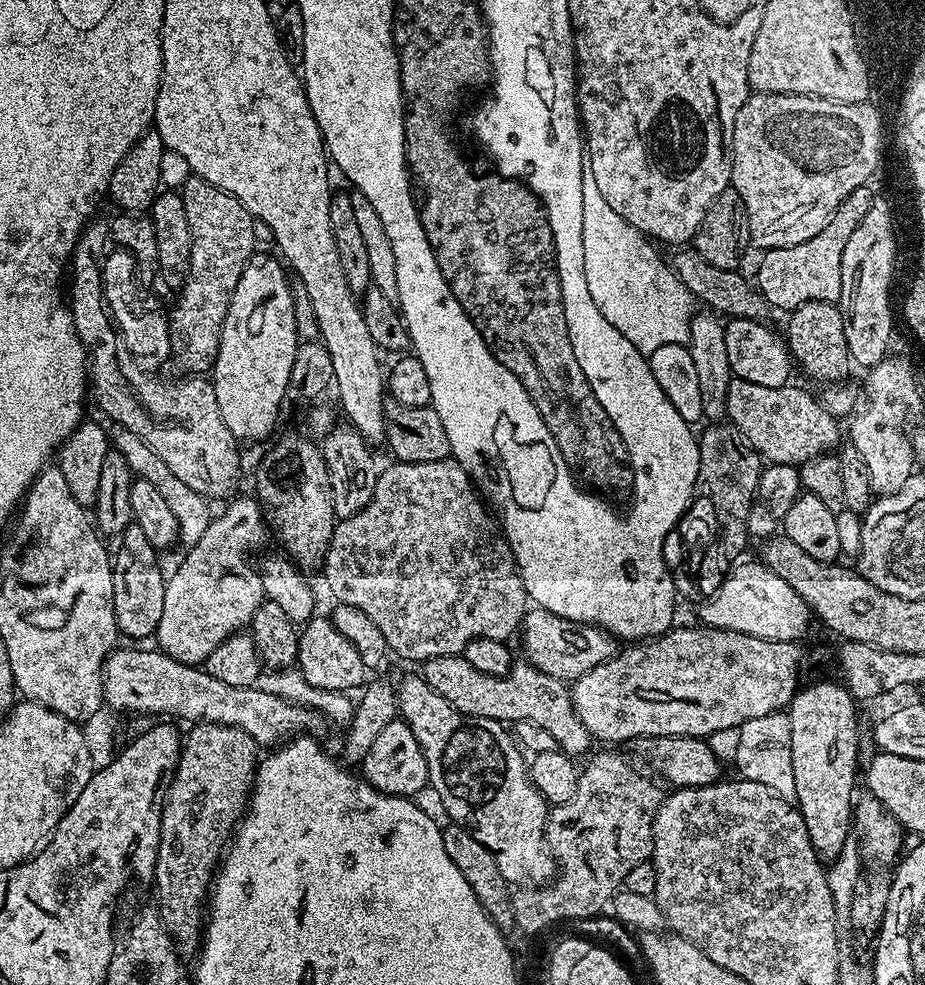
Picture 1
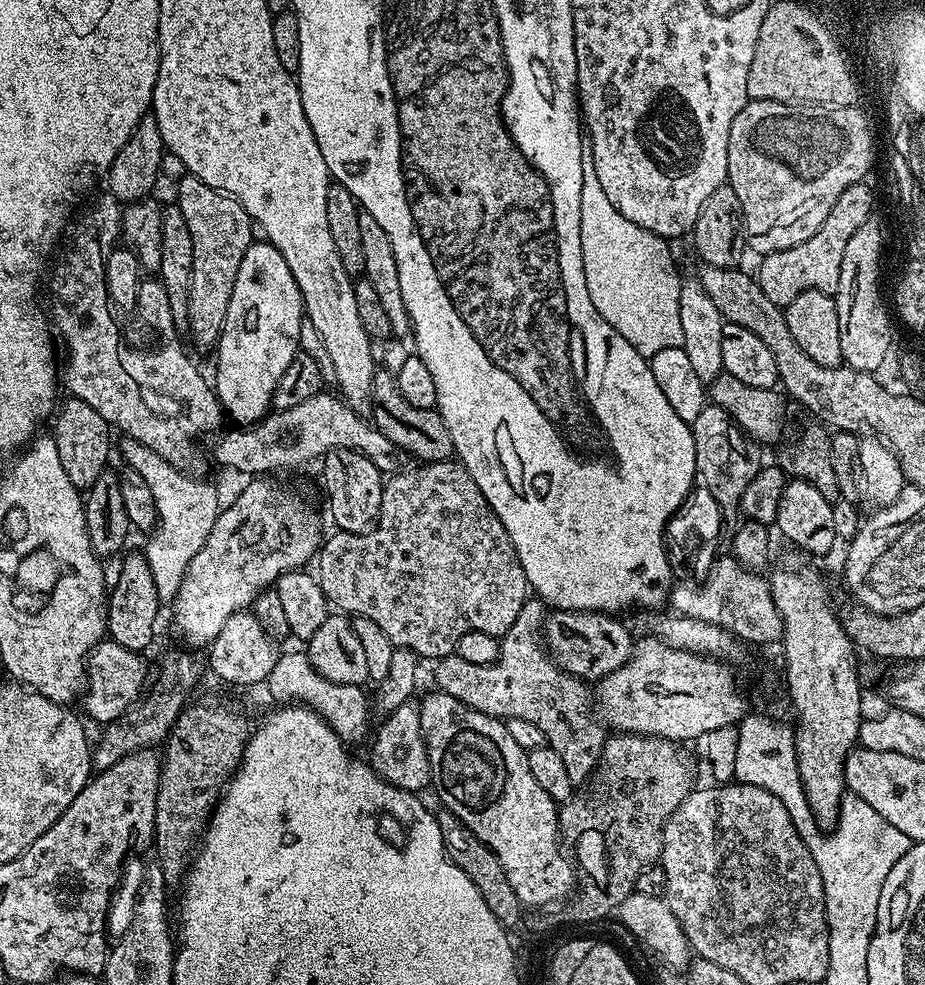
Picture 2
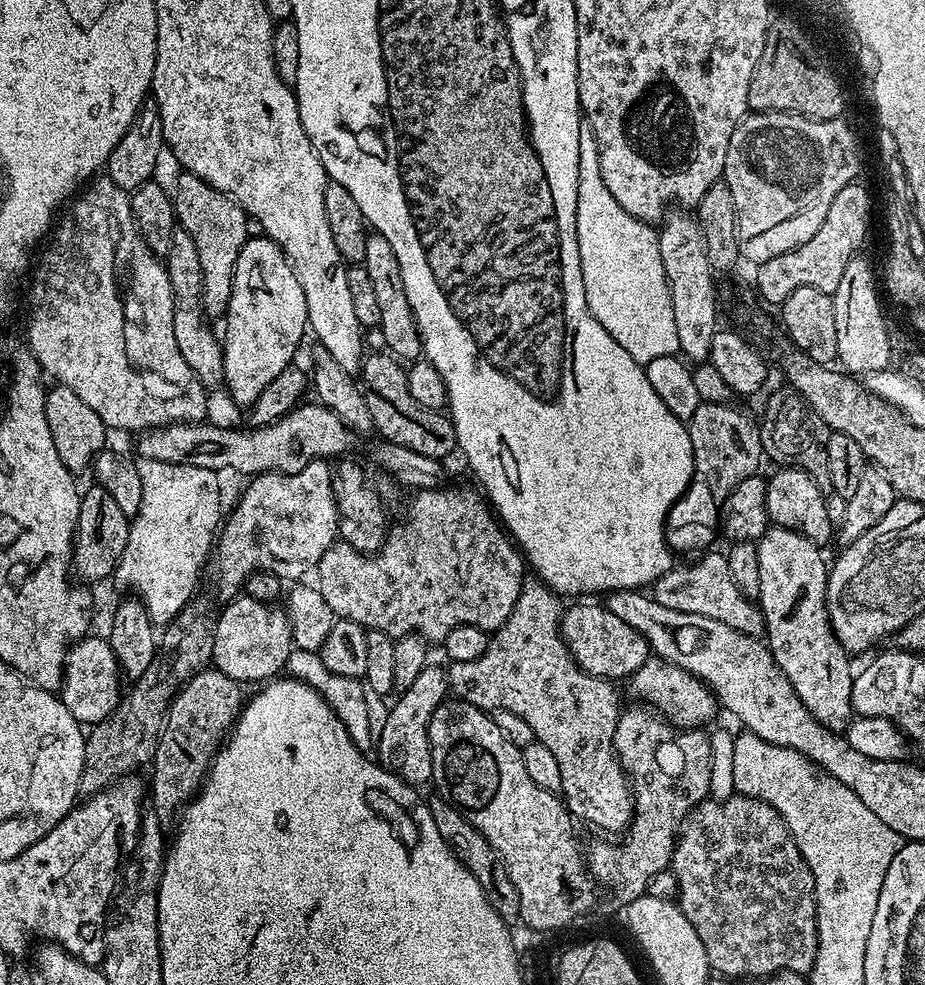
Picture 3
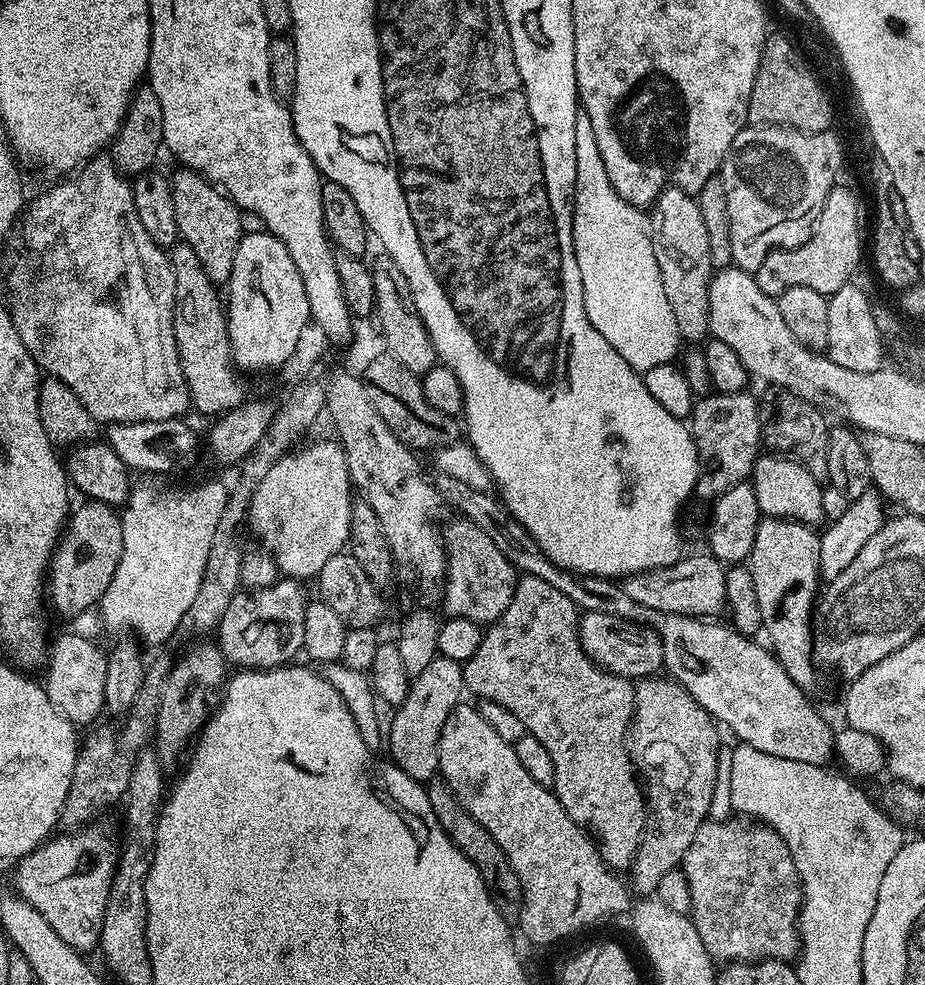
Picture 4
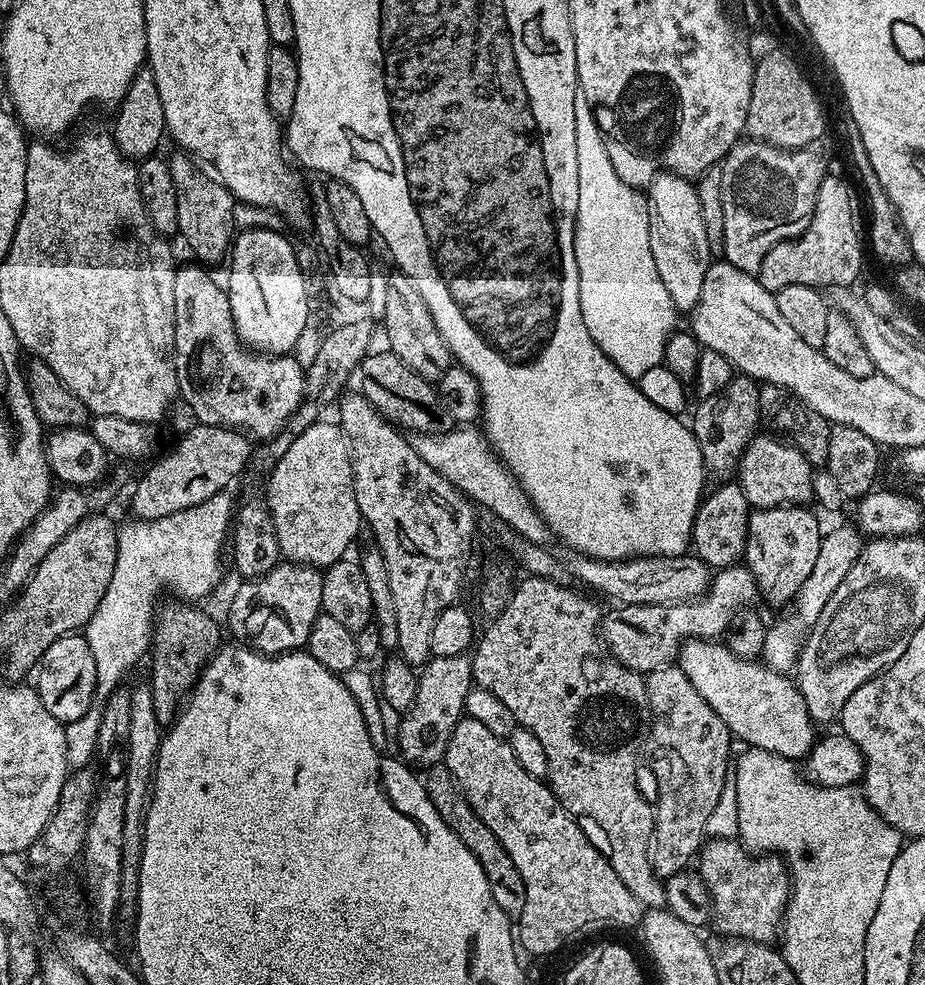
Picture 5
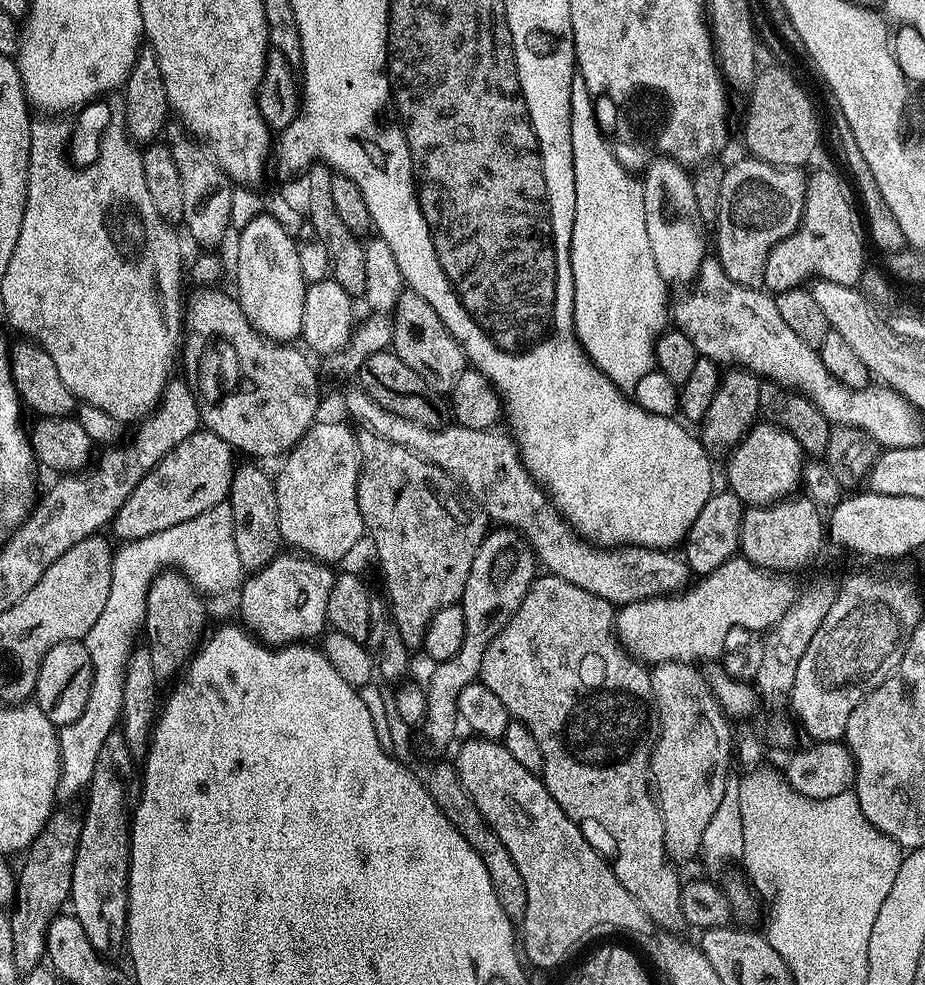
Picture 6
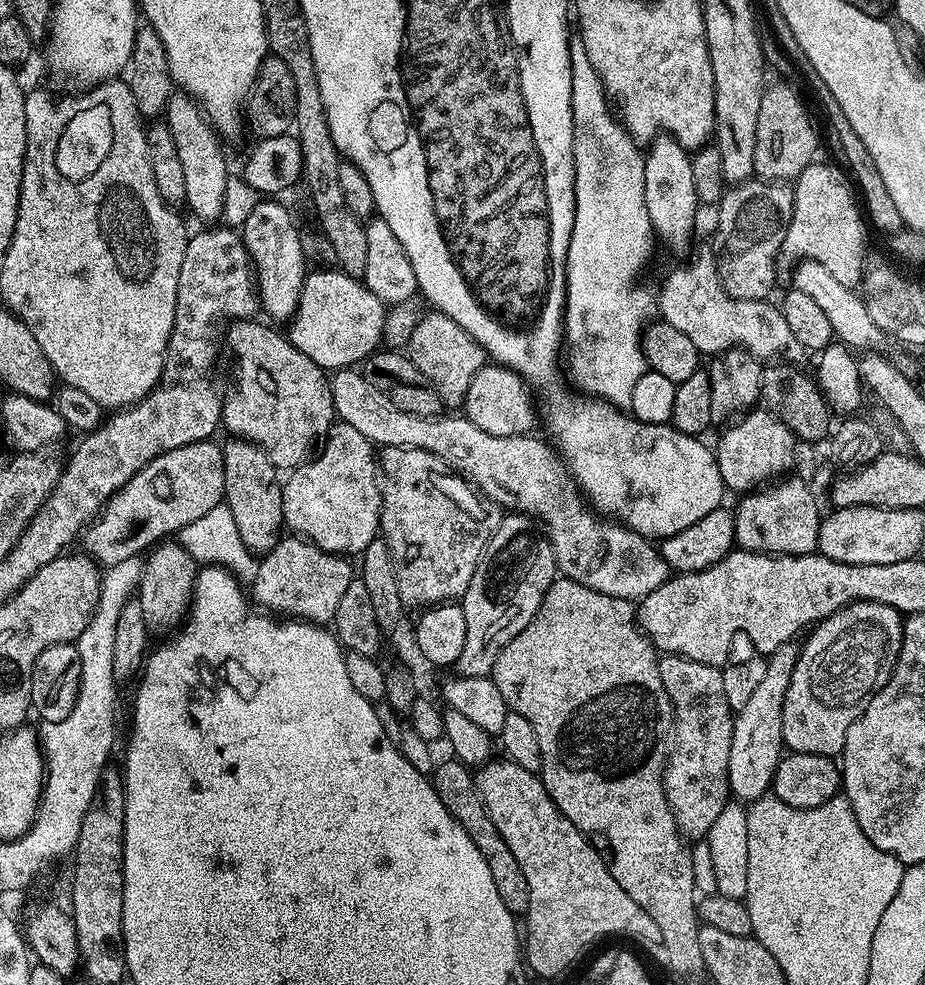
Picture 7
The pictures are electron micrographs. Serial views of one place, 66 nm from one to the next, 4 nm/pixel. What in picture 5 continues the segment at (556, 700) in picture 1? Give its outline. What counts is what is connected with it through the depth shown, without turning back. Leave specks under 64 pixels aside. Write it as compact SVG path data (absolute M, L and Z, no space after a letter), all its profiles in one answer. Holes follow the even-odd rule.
M541 576L523 577L524 581L517 583L512 590L512 596L508 600L508 604L502 611L495 613L492 625L484 632L484 637L477 639L474 644L474 651L471 653L472 661L472 678L475 687L482 690L490 690L490 694L494 694L494 698L498 698L498 702L502 702L502 706L506 706L506 710L510 710L510 714L514 714L517 725L519 727L530 730L530 734L534 734L534 738L538 738L538 742L542 742L542 750L546 752L546 762L548 763L547 783L550 785L556 799L560 805L571 816L576 817L580 829L586 834L586 838L602 853L610 862L610 866L614 866L614 874L618 874L618 878L622 878L622 886L626 886L626 890L630 890L630 894L634 894L634 898L638 898L638 902L645 909L663 909L666 905L666 894L664 893L664 880L657 876L652 870L652 858L654 848L654 808L651 803L648 804L640 797L640 788L636 785L636 763L640 760L640 743L645 743L646 737L650 732L650 725L654 719L650 710L650 702L646 694L646 686L644 685L644 676L641 673L630 670L626 666L622 666L611 652L604 647L602 637L598 631L600 621L602 619L601 609L596 609L596 604L592 600L587 600L583 596L585 593L571 592L573 589L567 584L556 584L553 580L547 580Z

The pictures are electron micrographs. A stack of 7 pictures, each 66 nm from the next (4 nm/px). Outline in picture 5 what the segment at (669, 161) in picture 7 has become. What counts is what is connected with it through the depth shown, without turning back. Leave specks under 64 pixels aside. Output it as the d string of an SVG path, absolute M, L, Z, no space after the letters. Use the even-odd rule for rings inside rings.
M658 172L648 183L648 221L650 222L650 254L658 266L658 278L670 294L677 313L688 314L696 307L702 294L706 270L713 263L714 253L706 242L706 222L702 222L702 202L698 202L695 183L687 176Z

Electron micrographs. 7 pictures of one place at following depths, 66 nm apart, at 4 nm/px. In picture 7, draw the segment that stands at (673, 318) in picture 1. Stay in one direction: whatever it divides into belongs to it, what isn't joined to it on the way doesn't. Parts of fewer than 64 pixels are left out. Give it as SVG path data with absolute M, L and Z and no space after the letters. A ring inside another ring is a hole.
M579 42L573 43L568 49L570 62L572 63L572 121L574 122L574 138L572 139L572 157L576 163L576 213L574 214L574 226L568 243L568 260L564 263L564 326L562 329L562 344L568 347L568 368L572 371L572 380L581 388L581 393L592 398L599 398L613 406L627 405L630 394L634 394L634 385L638 378L649 371L648 363L644 360L644 351L640 348L642 333L649 323L651 312L655 313L658 308L658 300L643 288L636 284L644 263L648 260L648 247L654 244L654 233L652 223L646 210L646 174L644 173L643 151L639 152L637 141L632 139L632 133L620 123L610 107L609 97L604 94L604 87L594 70L590 66L590 58L586 58L586 50Z

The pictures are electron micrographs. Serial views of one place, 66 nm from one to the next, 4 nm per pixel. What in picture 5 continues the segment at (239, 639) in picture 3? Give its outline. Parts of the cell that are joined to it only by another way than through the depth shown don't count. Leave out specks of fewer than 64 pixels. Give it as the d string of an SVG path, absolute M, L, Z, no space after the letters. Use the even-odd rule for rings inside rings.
M281 562L270 574L257 580L244 580L232 603L227 605L228 628L241 645L266 656L303 649L310 638L311 628L322 613L321 569L311 564Z

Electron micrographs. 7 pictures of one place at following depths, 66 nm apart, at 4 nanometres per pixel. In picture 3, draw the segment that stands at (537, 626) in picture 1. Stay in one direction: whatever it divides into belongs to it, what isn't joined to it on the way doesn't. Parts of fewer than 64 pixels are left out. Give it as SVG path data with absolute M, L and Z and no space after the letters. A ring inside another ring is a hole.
M584 602L573 603L576 604L573 608L565 607L560 618L560 633L570 650L570 654L578 662L578 666L582 670L586 670L586 674L598 676L602 680L620 682L623 676L624 679L632 677L650 659L650 649L644 635L638 630L626 626L626 622L622 622L622 618L615 616L609 608L604 607L603 603L580 603Z

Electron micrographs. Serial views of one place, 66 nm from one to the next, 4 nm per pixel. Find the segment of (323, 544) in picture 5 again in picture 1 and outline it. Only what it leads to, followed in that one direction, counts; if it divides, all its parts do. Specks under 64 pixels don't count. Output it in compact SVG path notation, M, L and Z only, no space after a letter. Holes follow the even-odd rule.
M248 494L244 496L241 500L233 499L228 509L225 510L221 516L213 515L209 519L206 530L202 530L202 538L198 538L198 542L194 542L185 552L188 552L184 556L184 561L177 566L173 572L170 572L170 575L166 580L166 598L162 601L162 622L158 622L156 631L154 633L154 640L157 640L159 651L165 652L170 658L174 658L178 662L183 664L191 664L193 666L200 666L207 661L207 658L210 654L214 654L214 650L218 650L218 646L222 646L222 642L226 642L226 638L237 635L241 630L247 629L251 625L252 619L254 618L254 610L258 610L258 606L265 600L265 595L263 592L263 584L261 573L251 568L248 565L248 556L247 552L251 548L256 548L259 544L264 544L270 540L270 529L264 519L264 514L260 506L260 501L256 499L255 495Z

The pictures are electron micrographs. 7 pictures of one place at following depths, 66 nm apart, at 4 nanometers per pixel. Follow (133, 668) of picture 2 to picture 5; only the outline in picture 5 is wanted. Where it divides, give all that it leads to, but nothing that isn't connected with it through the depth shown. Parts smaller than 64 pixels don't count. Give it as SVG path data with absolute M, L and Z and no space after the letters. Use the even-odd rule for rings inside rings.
M73 634L58 638L44 652L44 659L38 665L40 677L34 681L36 692L40 695L42 706L50 710L55 720L67 726L82 718L93 707L92 700L96 696L96 667L94 666L94 654L90 654L90 646L84 640L83 635Z

